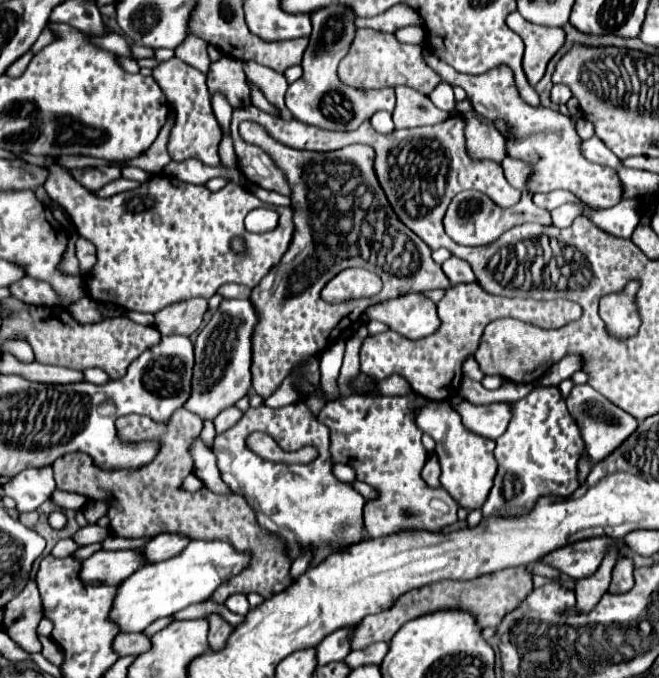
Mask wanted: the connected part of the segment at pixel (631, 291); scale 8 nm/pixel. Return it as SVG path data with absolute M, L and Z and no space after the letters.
M629 282L625 290L617 294L609 294L599 304L599 314L607 322L607 328L621 338L629 338L637 334L641 326L641 318L635 308L635 294L639 290L639 282Z

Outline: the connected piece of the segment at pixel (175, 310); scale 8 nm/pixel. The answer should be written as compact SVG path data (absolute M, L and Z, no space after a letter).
M193 298L187 302L171 304L155 314L155 328L161 334L191 336L201 326L207 309L208 302L204 298Z

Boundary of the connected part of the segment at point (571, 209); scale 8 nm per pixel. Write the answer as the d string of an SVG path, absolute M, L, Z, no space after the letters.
M563 204L563 206L555 208L555 210L551 212L551 216L553 216L553 226L567 228L567 226L573 224L575 218L583 216L583 212L581 212L581 206L579 206L579 204Z

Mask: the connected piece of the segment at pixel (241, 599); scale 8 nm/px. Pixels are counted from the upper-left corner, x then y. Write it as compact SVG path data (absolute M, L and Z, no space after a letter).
M241 594L229 596L229 598L227 598L227 602L225 602L225 606L227 606L231 612L241 614L241 616L245 616L245 614L249 612L249 602L247 602L247 598L245 598L245 596L241 596Z

